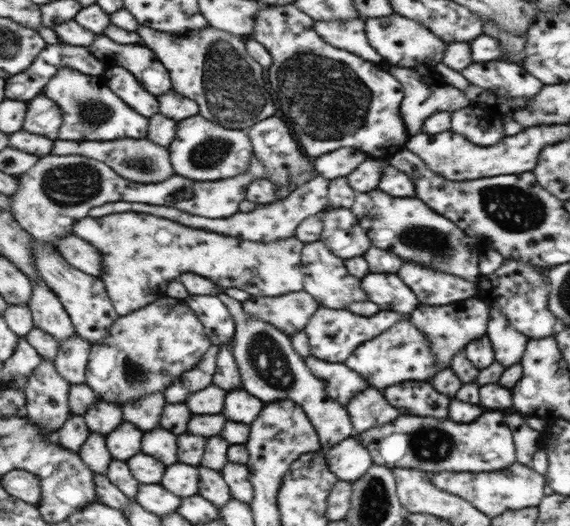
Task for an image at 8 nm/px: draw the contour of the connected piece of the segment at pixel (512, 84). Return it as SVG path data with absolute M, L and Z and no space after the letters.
M484 62L470 64L464 72L464 78L484 90L490 90L498 96L516 96L528 100L540 92L544 86L535 76L528 74L518 63Z

